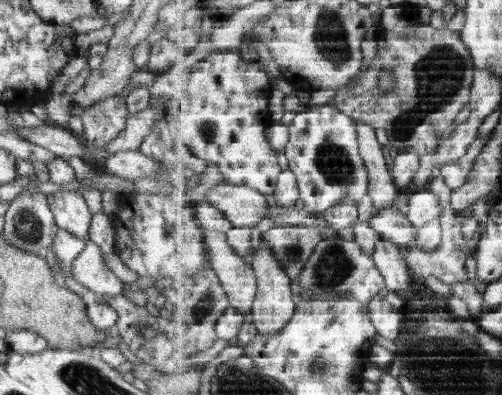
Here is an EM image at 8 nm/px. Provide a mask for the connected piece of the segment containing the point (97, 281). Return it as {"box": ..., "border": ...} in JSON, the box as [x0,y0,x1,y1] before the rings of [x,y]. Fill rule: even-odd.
{"box":[71,241,123,296],"border":[[[87,241],[83,251],[72,261],[71,274],[83,287],[91,287],[96,295],[116,296],[123,294],[123,282],[107,267],[100,247]]]}

